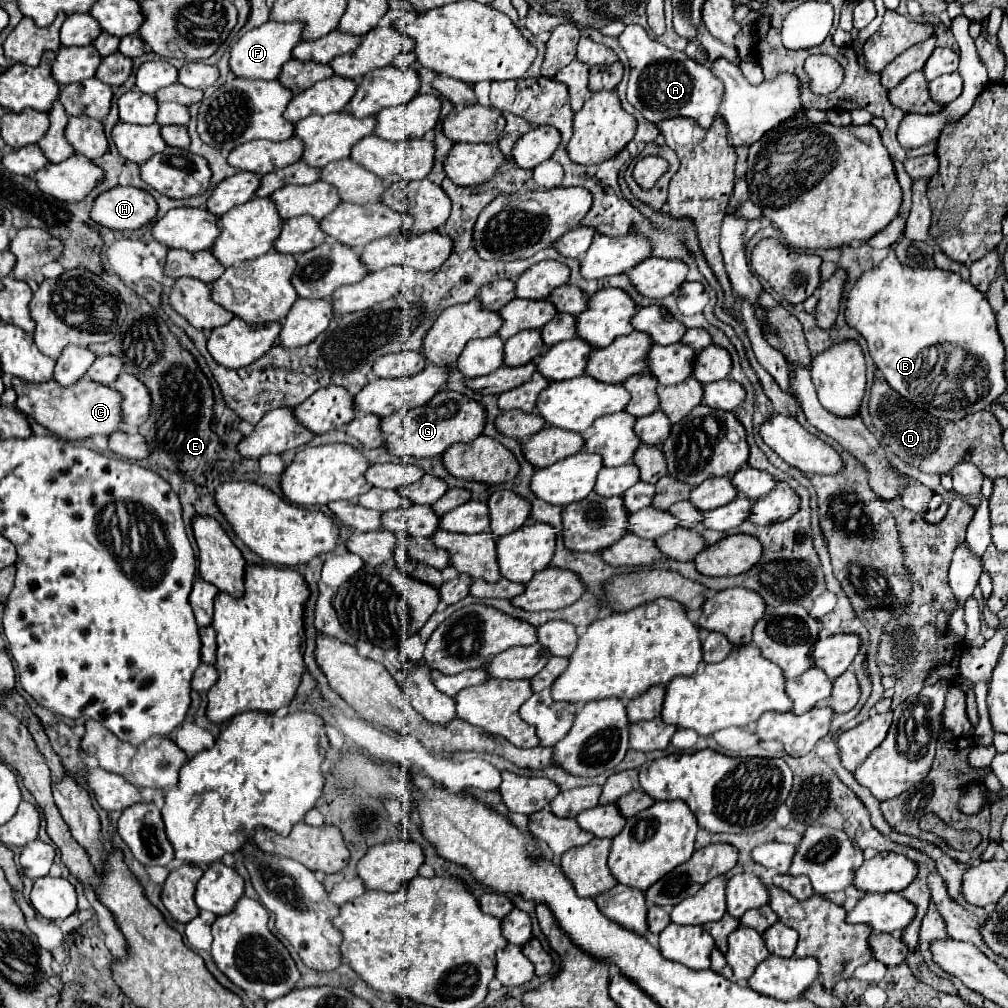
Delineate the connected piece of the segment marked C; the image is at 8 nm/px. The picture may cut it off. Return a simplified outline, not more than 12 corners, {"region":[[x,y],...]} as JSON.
{"region":[[14,378],[16,406],[64,440],[110,436],[122,394]]}

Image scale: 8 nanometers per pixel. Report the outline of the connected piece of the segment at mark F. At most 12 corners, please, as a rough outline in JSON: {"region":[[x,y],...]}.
{"region":[[302,22],[246,32],[232,48],[240,78],[278,78],[302,40]]}

